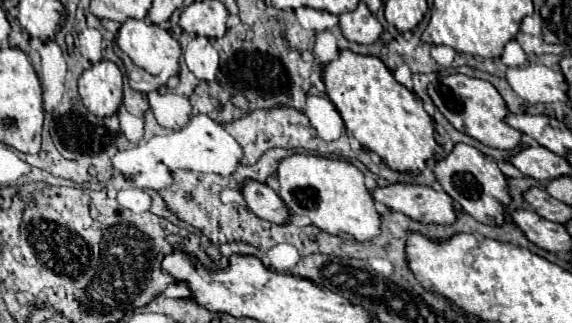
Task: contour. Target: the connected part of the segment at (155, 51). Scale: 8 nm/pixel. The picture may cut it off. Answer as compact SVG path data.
M126 20L120 30L118 30L118 38L116 38L116 44L118 48L132 60L134 66L142 68L146 74L148 74L148 80L150 82L142 82L142 80L136 80L136 69L130 74L126 75L129 80L129 85L136 90L136 92L142 92L142 94L148 94L150 90L158 90L160 86L164 86L168 82L168 78L176 76L178 74L178 60L180 60L180 54L182 54L182 48L180 44L170 36L168 30L152 24L152 22L146 22L146 20Z

